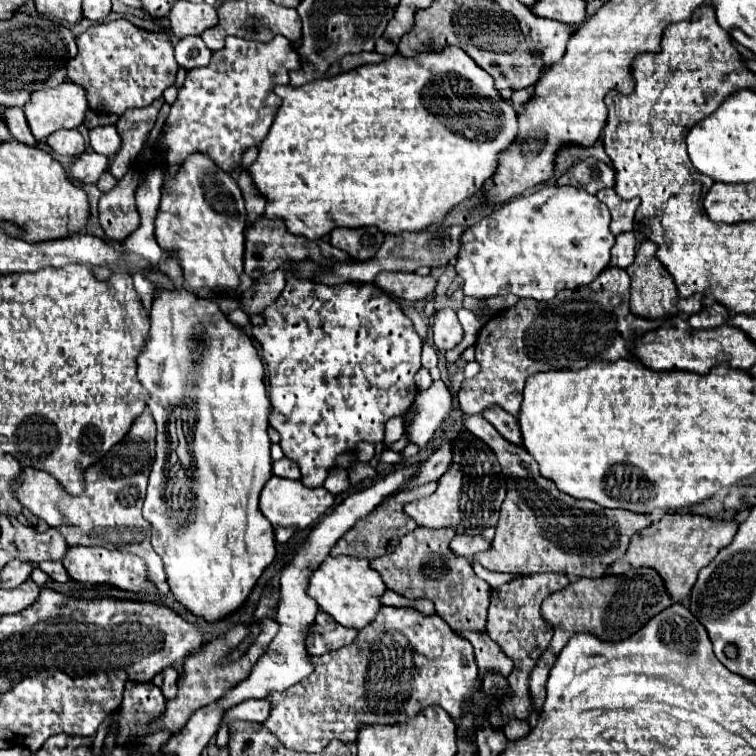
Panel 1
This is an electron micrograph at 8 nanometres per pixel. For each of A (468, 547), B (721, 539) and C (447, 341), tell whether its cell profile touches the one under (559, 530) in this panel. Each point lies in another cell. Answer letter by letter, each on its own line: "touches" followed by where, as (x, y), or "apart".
A: touches (482, 550)
B: touches (627, 547)
C: apart

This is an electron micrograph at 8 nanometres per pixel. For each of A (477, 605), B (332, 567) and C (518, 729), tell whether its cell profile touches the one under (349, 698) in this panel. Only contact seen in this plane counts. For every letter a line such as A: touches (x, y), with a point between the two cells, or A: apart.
A: touches (464, 638)
B: touches (372, 620)
C: apart

